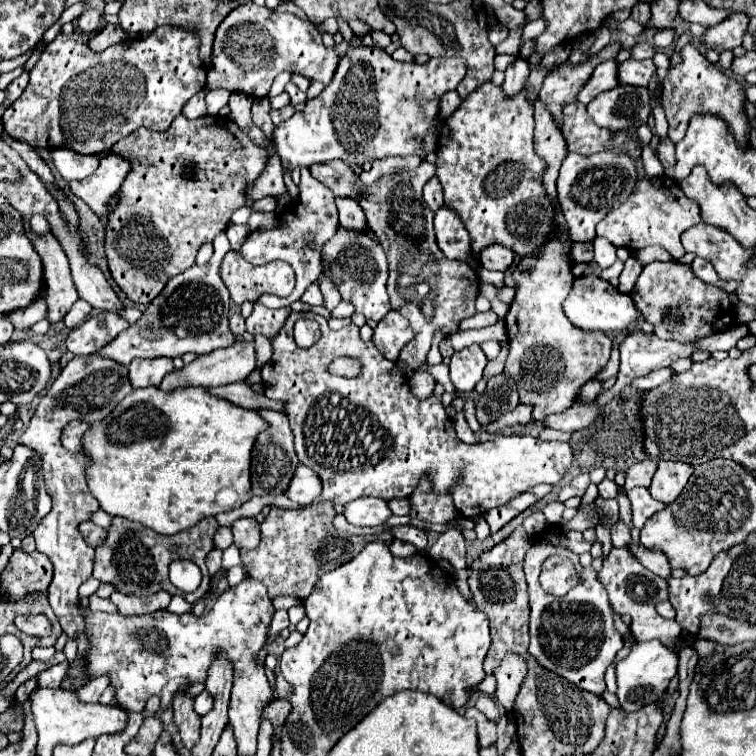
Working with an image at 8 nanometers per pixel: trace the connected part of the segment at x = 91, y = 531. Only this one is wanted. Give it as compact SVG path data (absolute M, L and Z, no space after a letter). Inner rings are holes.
M85 521L79 525L79 531L83 533L85 541L91 545L91 547L99 547L103 543L103 539L107 537L107 531L97 527L93 521Z

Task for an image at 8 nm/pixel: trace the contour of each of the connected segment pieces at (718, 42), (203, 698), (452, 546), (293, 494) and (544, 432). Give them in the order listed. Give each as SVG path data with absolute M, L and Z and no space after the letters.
M735 13L731 17L727 17L725 21L721 21L715 27L709 27L703 35L701 35L701 43L707 45L707 49L715 49L715 51L725 51L725 49L735 49L741 45L743 41L743 33L747 31L747 15L743 13Z
M203 691L203 693L199 693L197 697L195 697L195 713L199 715L199 717L203 717L205 713L209 713L211 711L211 707L213 707L213 697L207 693L207 691Z
M449 527L439 535L435 545L429 549L429 557L433 561L445 559L453 569L465 569L465 539L457 527Z
M299 465L295 469L295 475L285 491L285 495L291 499L291 501L297 501L297 503L303 503L303 505L309 505L315 497L319 497L319 477L315 477L315 473L311 473L311 469L307 469L305 465Z
M544 428L539 431L537 438L541 440L546 440L546 441L567 442L571 438L571 433Z

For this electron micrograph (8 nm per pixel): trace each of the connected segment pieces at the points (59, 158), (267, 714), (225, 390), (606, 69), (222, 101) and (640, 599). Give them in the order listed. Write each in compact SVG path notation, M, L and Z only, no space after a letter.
M51 149L51 159L55 169L65 181L71 179L85 179L99 167L97 155L81 155L71 149Z
M271 701L263 711L263 719L269 719L273 723L273 727L279 727L287 719L289 711L291 711L289 701Z
M239 381L235 385L223 385L217 389L207 389L207 393L227 399L239 407L245 409L275 409L275 411L283 411L283 405L279 405L279 401L267 401L265 395L255 393L247 383Z
M603 61L595 67L591 79L585 83L585 87L579 91L577 95L577 101L587 105L589 101L593 101L599 93L603 93L605 89L613 89L615 85L619 85L615 81L615 67L617 63L615 61Z
M207 89L205 99L207 99L207 113L209 115L217 115L221 107L227 105L229 101L229 91L227 89Z
M615 547L611 549L609 557L603 561L603 567L601 567L597 579L603 583L615 611L621 615L623 613L631 615L631 633L637 641L657 639L667 649L675 651L675 643L681 637L681 627L677 625L677 621L667 621L667 619L659 617L659 613L655 611L655 605L659 601L667 599L667 581L665 579L655 577L655 573L651 573L649 569L639 565L639 561L635 561L635 557L627 549L615 549Z

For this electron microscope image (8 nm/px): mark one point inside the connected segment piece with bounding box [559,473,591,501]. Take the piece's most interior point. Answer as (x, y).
(576, 488)

